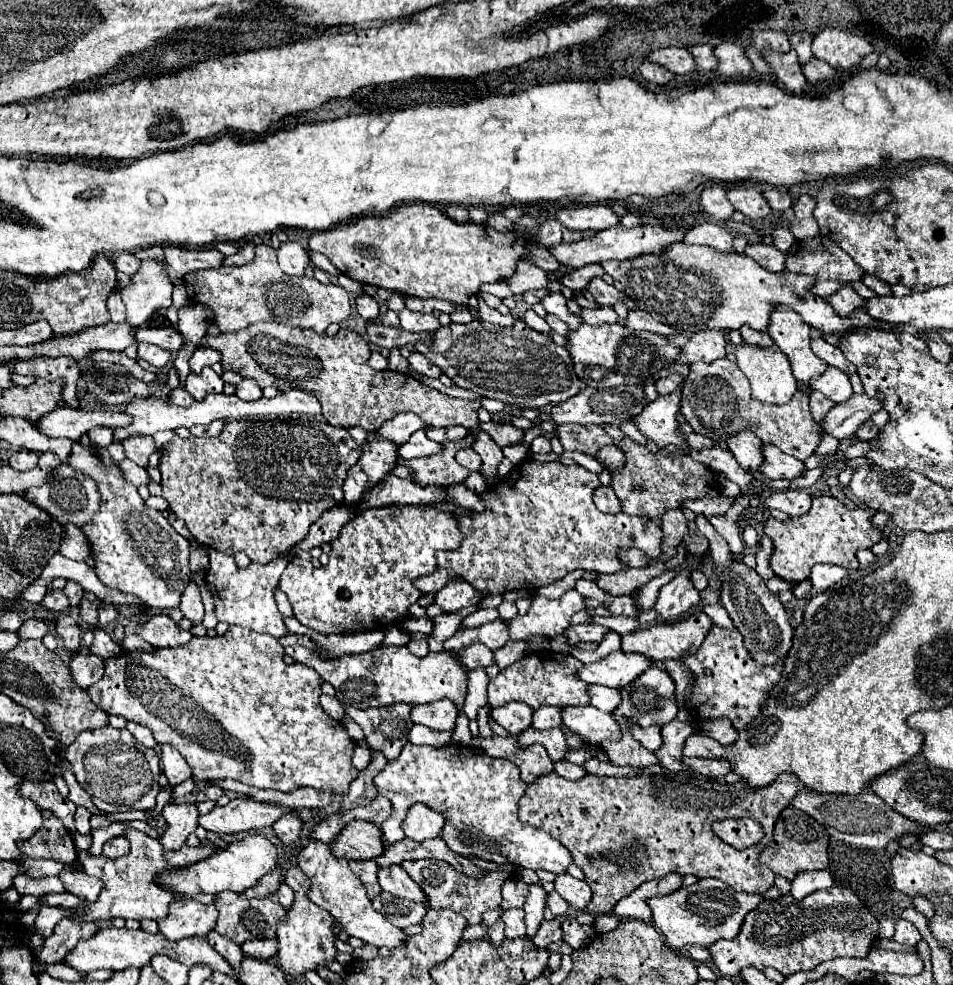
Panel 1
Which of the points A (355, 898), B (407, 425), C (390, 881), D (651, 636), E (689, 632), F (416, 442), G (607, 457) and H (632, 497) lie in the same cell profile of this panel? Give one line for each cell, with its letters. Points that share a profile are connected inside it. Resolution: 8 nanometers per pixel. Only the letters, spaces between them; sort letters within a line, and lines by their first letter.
A
B
C
D E
F
G
H

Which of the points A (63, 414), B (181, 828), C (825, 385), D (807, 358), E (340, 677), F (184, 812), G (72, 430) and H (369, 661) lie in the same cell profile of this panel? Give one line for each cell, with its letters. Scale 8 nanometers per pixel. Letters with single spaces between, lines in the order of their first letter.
A G
B F
C
D
E H

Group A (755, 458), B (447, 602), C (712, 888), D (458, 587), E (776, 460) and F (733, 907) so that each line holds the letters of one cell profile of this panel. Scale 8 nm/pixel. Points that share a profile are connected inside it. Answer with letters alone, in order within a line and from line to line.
A
B D
C F
E

